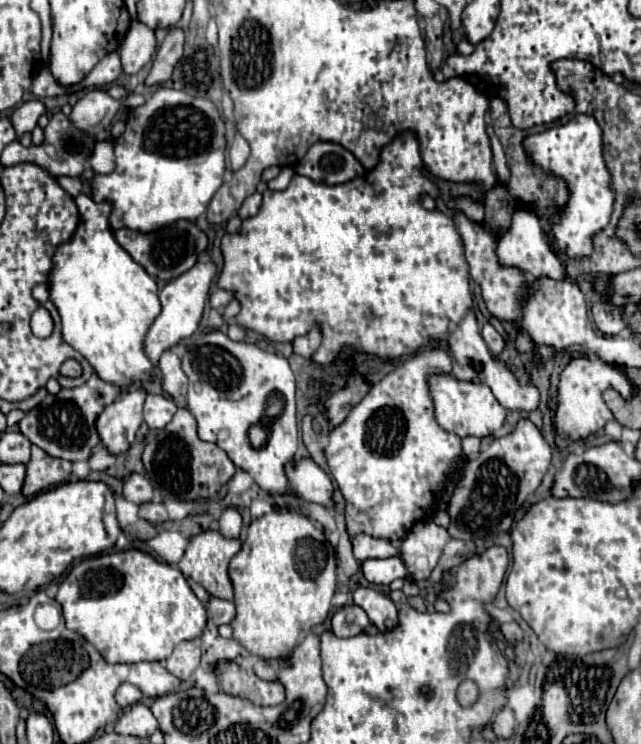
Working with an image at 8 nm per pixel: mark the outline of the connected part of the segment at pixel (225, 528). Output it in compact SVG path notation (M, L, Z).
M227 507L219 519L219 533L223 537L229 537L229 539L239 539L239 533L241 533L241 515L237 509L233 507Z

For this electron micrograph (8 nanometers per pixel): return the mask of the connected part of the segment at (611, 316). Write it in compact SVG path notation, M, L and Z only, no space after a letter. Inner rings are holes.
M599 303L593 307L593 319L603 335L619 335L625 329L621 311L605 303Z

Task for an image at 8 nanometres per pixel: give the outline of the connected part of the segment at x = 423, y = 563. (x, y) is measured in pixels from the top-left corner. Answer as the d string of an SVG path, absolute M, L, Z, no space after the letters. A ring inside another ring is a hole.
M431 517L413 525L413 529L403 539L401 557L405 559L411 575L423 583L437 565L443 547L449 541L445 527L439 527Z

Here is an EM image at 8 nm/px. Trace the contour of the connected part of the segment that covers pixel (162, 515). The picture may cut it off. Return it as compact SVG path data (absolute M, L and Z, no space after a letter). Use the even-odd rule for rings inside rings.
M153 501L143 503L139 507L139 517L145 519L145 521L149 521L149 523L153 523L153 525L159 525L163 521L169 521L169 515L167 515L165 505L163 503L153 503Z

